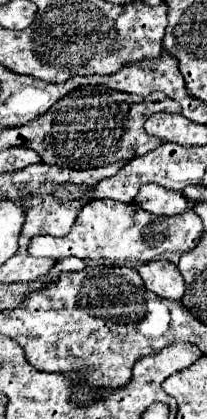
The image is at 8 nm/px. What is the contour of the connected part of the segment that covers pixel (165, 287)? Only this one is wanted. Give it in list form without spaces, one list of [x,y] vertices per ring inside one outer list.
[[[165,259],[149,261],[139,267],[139,275],[145,283],[145,287],[165,299],[181,301],[181,295],[185,293],[181,273],[177,271],[177,265]]]

